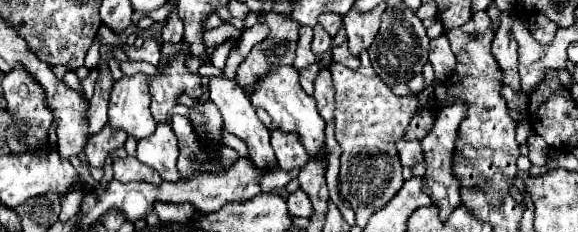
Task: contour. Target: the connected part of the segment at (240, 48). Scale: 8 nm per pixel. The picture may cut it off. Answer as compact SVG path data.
M266 22L257 23L253 27L246 29L240 36L239 41L237 41L236 47L231 50L224 71L222 71L222 77L234 79L236 69L239 67L240 63L248 56L254 45L267 38L269 31Z

